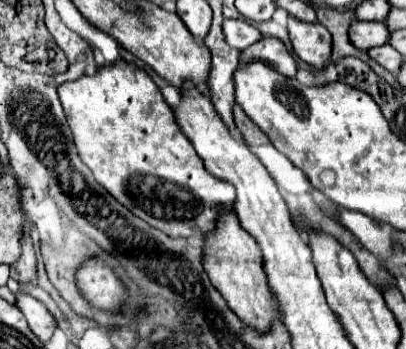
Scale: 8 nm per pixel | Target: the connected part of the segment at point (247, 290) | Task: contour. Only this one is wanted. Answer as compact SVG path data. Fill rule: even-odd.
M222 213L216 221L216 231L210 233L204 241L204 269L212 281L212 285L226 299L228 307L242 317L244 325L252 327L256 333L270 333L270 325L280 321L280 309L274 293L270 291L266 273L264 273L264 257L254 241L254 237L242 229L236 213Z

